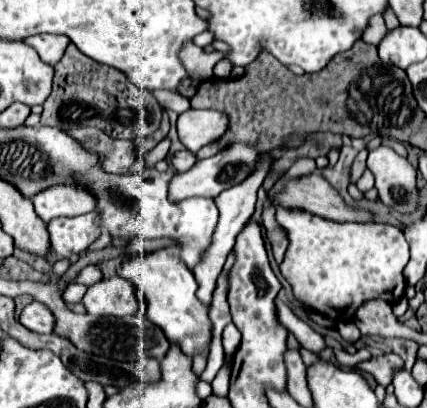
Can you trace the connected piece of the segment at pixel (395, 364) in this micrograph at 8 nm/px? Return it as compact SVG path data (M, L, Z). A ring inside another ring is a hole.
M394 353L372 357L372 359L368 359L368 361L364 361L364 363L358 365L360 371L366 371L366 373L374 375L374 379L378 381L378 385L382 385L382 387L388 387L392 383L394 373L400 367L404 367L404 361L398 355L394 355Z

